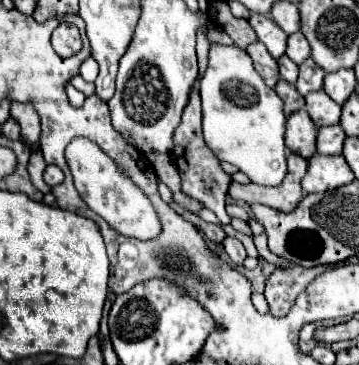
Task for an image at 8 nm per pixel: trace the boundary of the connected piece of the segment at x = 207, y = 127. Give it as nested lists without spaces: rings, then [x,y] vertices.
[[[211,45],[209,49],[209,67],[201,79],[201,103],[203,103],[203,135],[207,147],[219,161],[227,161],[243,171],[253,183],[275,187],[287,174],[286,156],[288,154],[283,135],[285,135],[286,117],[283,115],[283,101],[279,95],[265,85],[259,73],[253,67],[247,51],[231,45]]]

